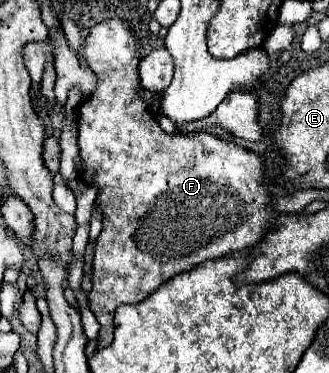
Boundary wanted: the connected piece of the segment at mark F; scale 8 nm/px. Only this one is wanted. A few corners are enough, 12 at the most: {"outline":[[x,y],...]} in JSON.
{"outline":[[121,18],[83,40],[79,178],[103,230],[89,306],[253,248],[263,160],[167,134]]}

